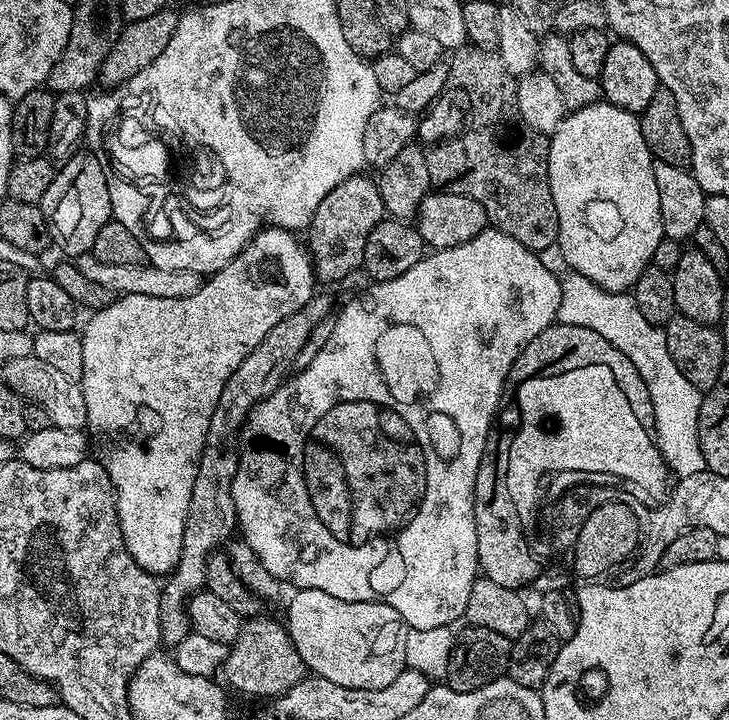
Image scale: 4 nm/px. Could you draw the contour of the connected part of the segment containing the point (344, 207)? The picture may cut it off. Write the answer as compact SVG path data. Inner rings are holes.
M364 175L351 176L346 178L346 182L334 186L334 190L330 190L330 194L326 194L326 198L322 198L322 202L318 202L318 210L314 210L312 220L306 225L306 233L308 232L306 248L310 253L315 279L319 283L320 280L324 284L332 284L335 280L344 280L355 268L359 269L364 262L366 238L370 238L370 230L374 230L374 226L378 226L378 222L385 219L386 213L380 185L373 177L371 180L370 177Z

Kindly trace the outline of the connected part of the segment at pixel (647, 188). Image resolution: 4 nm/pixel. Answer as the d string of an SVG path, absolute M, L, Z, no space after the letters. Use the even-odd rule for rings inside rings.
M607 102L591 104L565 115L548 142L548 177L558 210L559 245L566 262L607 292L626 292L652 264L658 242L665 239L654 182L654 157L642 138L640 121L633 113Z

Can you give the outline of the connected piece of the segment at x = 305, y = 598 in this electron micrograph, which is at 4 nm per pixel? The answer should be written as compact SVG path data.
M301 588L291 594L286 619L288 636L309 673L330 678L330 682L338 682L338 686L350 686L354 690L382 690L390 686L398 674L406 671L406 634L409 627L394 606L381 604L378 600L346 602L326 594L326 590L309 588Z

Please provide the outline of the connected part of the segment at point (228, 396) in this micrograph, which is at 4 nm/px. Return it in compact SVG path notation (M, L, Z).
M313 294L310 302L306 302L306 306L302 306L302 310L298 310L294 314L290 314L282 322L278 322L278 326L274 326L274 330L270 330L270 334L266 334L266 338L262 338L262 342L258 342L258 346L254 346L254 350L250 350L250 354L246 354L242 366L238 366L238 370L234 370L234 374L230 374L226 386L222 386L222 395L218 397L218 406L214 406L214 414L210 417L210 430L206 430L206 442L202 446L200 460L196 463L194 491L190 493L190 510L188 511L186 526L182 534L182 554L176 563L176 571L171 573L162 584L162 591L160 593L161 645L167 646L169 644L169 646L175 646L182 642L182 638L188 636L190 631L188 601L205 587L204 580L207 574L207 560L209 556L221 547L219 544L231 534L232 528L234 532L234 529L237 527L236 507L232 497L232 483L238 468L240 434L245 420L248 419L253 408L265 396L269 396L271 392L278 390L280 385L289 379L290 373L293 371L292 363L299 358L300 351L307 346L308 339L312 336L312 331L327 318L328 311L331 308L332 300L330 297Z

